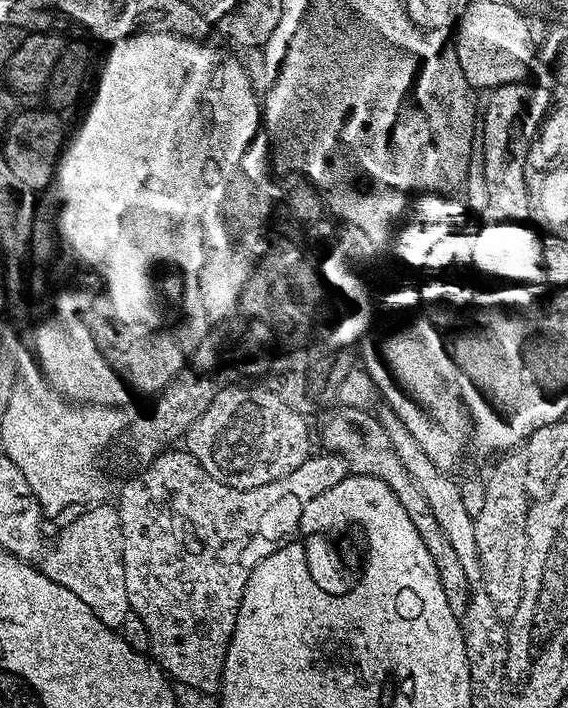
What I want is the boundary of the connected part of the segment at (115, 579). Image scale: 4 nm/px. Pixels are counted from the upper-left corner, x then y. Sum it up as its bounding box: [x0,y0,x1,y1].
[38,502,130,630]

